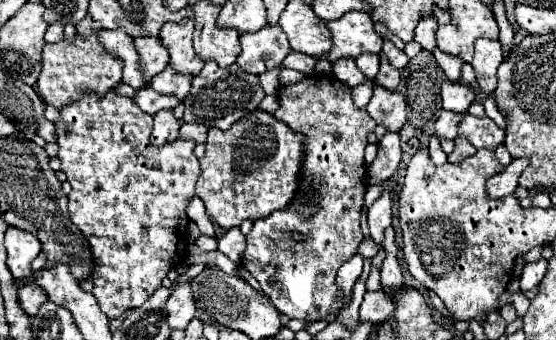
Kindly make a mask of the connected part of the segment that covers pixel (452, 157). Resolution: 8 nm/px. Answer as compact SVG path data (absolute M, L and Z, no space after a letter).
M458 136L458 138L454 140L454 150L452 150L452 154L448 154L448 162L460 164L462 160L466 160L466 158L470 158L470 156L474 156L474 154L476 154L476 148L474 148L468 140L464 140L462 136Z

